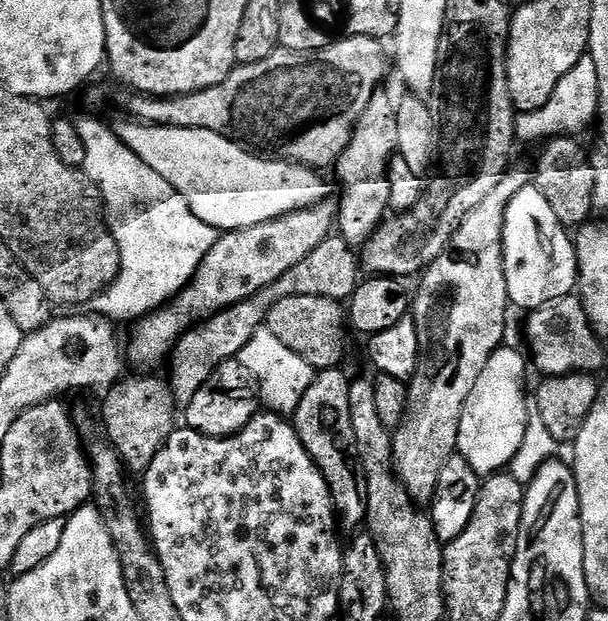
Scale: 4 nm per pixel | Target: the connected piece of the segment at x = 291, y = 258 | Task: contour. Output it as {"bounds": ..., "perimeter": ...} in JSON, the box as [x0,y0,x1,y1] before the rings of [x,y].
{"bounds":[127,198,338,370],"perimeter":[[[326,198],[298,212],[275,218],[271,222],[259,222],[259,226],[247,226],[234,232],[221,234],[199,265],[192,280],[164,307],[147,313],[132,325],[133,333],[127,336],[127,360],[137,370],[157,370],[170,359],[178,340],[198,322],[249,300],[259,290],[279,282],[291,266],[303,262],[315,246],[319,246],[334,231],[338,205]]]}

